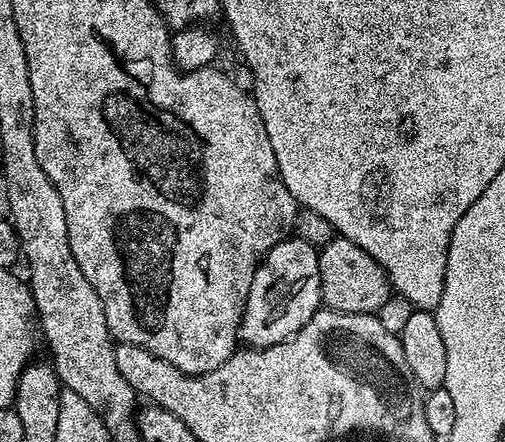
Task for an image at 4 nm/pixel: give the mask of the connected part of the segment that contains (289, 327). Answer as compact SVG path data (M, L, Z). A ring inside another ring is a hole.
M287 236L268 251L256 268L241 319L240 339L254 348L277 345L297 333L321 305L318 249L296 236Z

